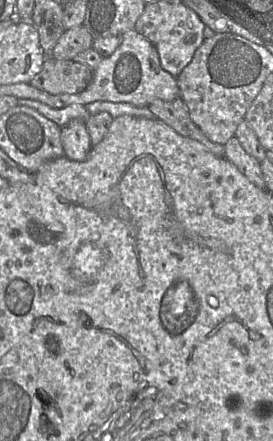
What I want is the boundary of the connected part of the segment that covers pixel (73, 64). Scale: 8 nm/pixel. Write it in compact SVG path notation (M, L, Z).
M46 57L42 70L29 83L53 95L76 94L92 79L93 70L81 62Z

